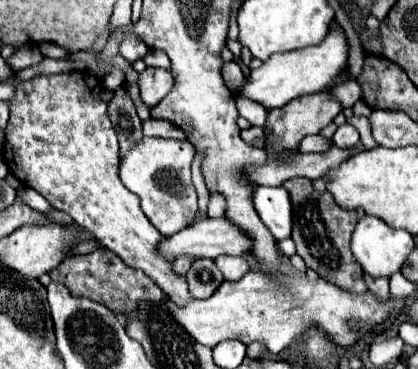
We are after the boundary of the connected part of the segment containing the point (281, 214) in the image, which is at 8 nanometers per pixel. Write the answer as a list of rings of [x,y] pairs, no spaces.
[[[255,187],[253,207],[277,241],[291,237],[291,203],[283,187]]]

